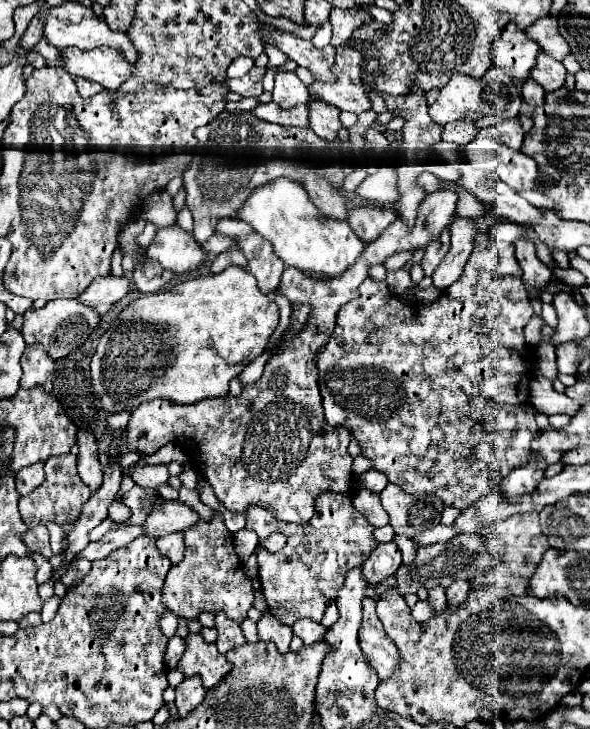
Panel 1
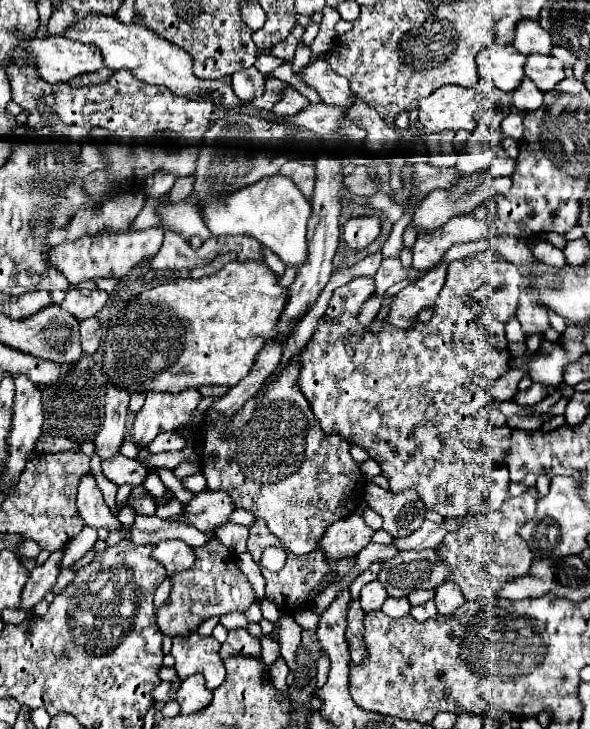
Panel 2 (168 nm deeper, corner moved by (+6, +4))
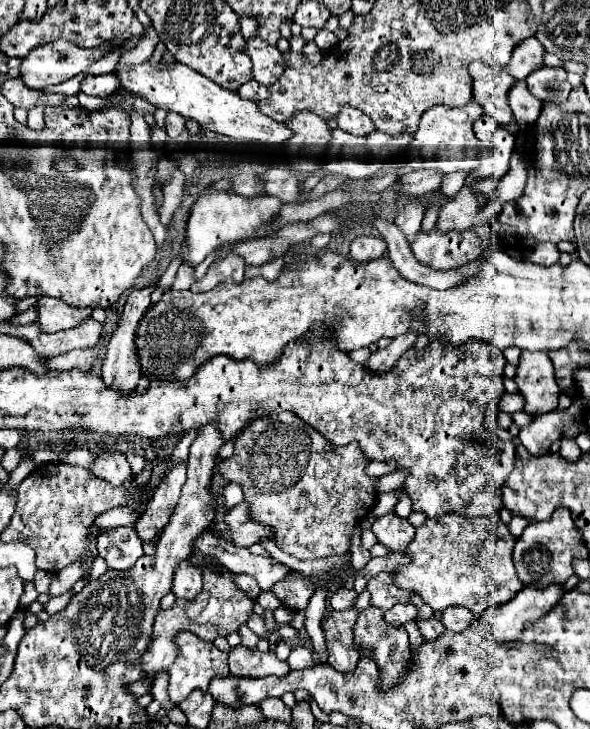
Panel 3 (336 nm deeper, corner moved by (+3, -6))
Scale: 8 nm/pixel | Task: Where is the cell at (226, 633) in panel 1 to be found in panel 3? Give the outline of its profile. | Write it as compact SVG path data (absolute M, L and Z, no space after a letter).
M236 646L230 652L230 674L232 676L252 676L252 678L278 676L282 678L288 672L290 672L288 662L278 660L274 652L262 654L258 648L246 648L246 646Z

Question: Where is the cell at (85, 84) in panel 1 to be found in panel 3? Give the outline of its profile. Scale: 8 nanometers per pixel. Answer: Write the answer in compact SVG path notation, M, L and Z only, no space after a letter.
M102 74L102 76L86 76L82 80L82 92L88 96L112 96L120 88L120 82L114 74Z

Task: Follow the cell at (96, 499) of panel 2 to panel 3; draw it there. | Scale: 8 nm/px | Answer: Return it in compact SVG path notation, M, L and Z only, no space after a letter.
M130 526L102 532L98 536L98 552L110 570L130 570L144 554L142 540Z

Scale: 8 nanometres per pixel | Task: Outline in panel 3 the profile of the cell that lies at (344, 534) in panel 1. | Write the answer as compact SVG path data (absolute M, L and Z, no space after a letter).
M290 572L284 580L280 580L272 588L272 592L290 610L304 610L308 606L308 600L314 594L314 588L312 588L312 582L310 580L302 578L296 572Z

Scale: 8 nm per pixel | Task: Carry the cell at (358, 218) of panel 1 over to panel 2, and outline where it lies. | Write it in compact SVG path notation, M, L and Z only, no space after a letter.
M359 216L351 218L343 226L343 238L351 250L367 248L379 236L381 222L373 216Z

